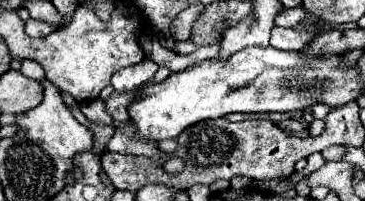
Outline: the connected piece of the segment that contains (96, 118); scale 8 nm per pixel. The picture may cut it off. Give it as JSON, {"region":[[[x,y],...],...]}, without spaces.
{"region":[[[93,100],[93,102],[85,102],[81,104],[83,114],[91,120],[91,122],[101,122],[101,124],[113,124],[113,120],[109,118],[109,112],[105,110],[105,102],[103,100]]]}

